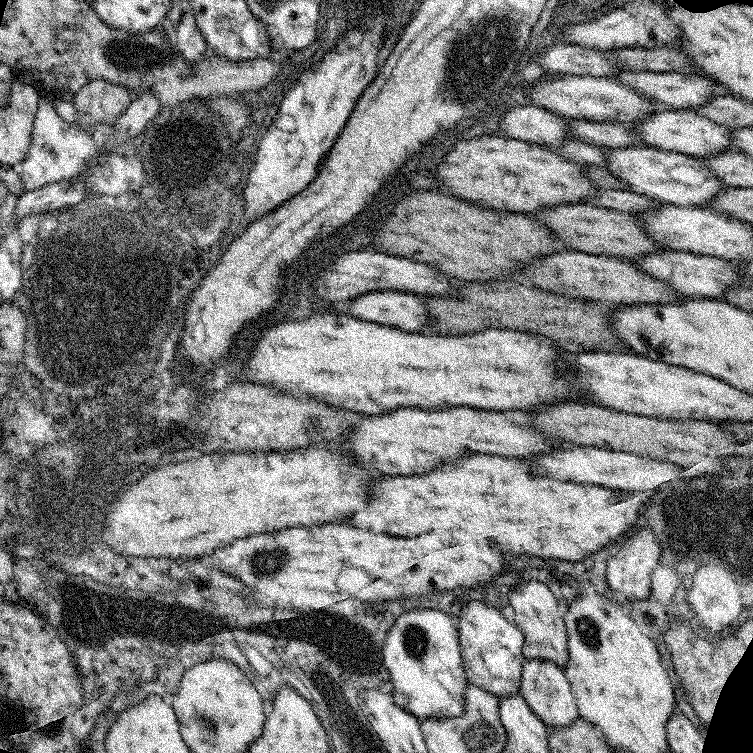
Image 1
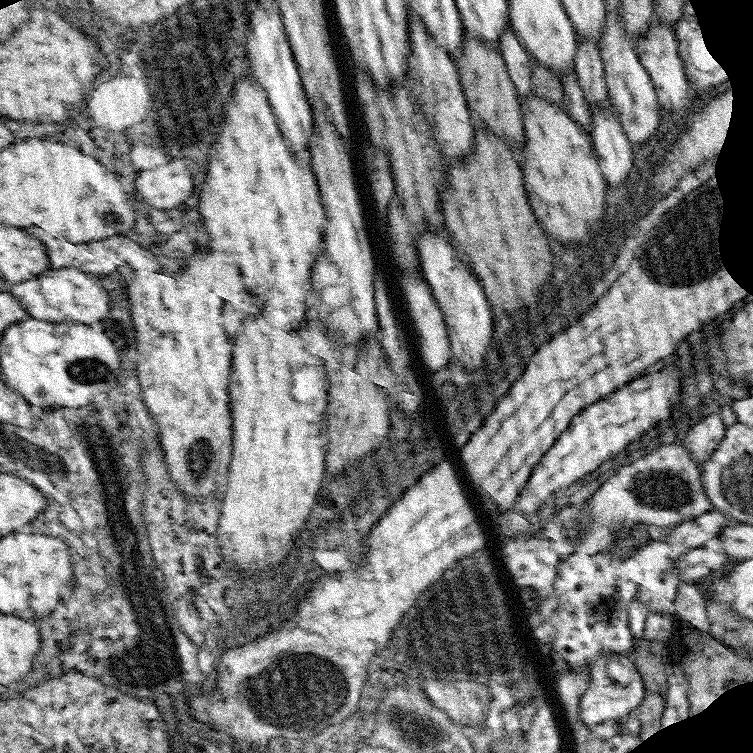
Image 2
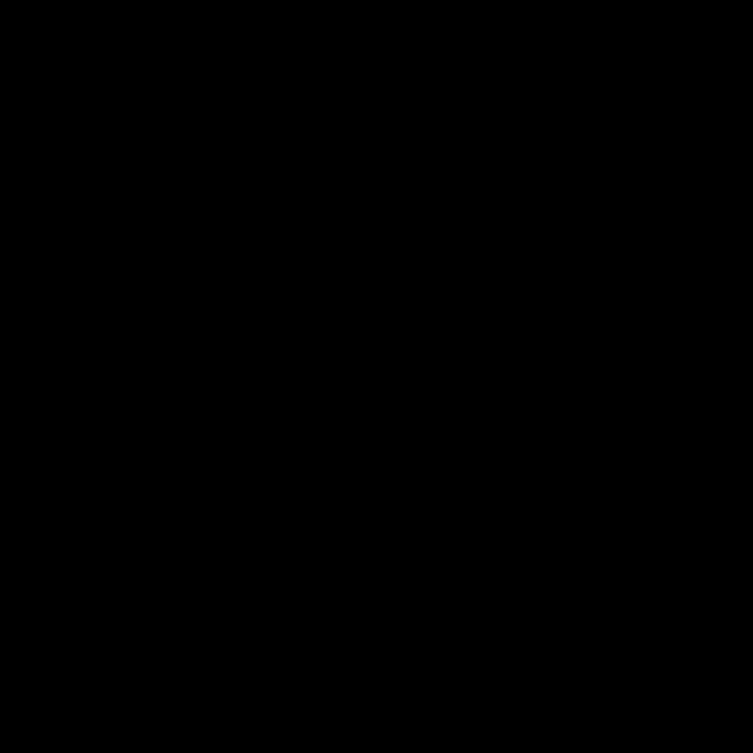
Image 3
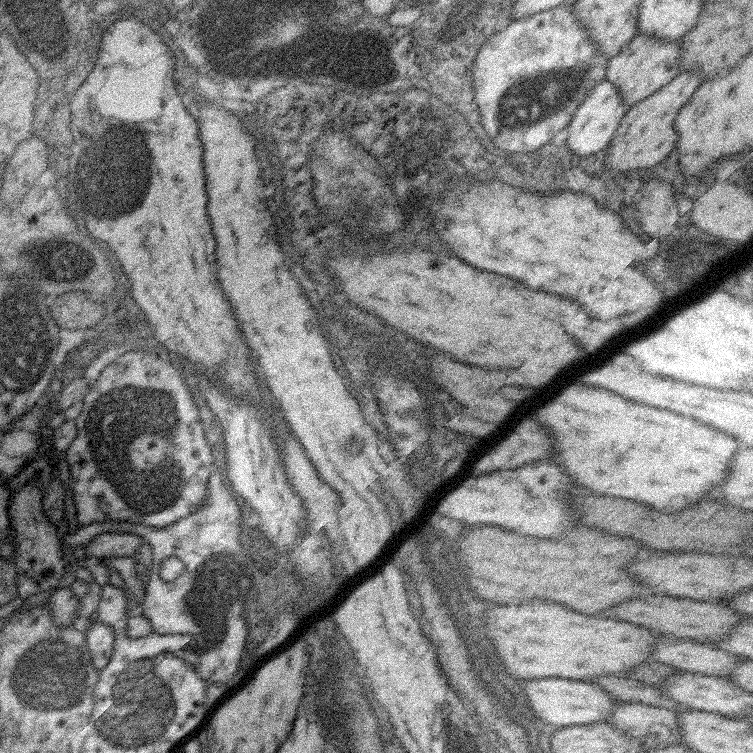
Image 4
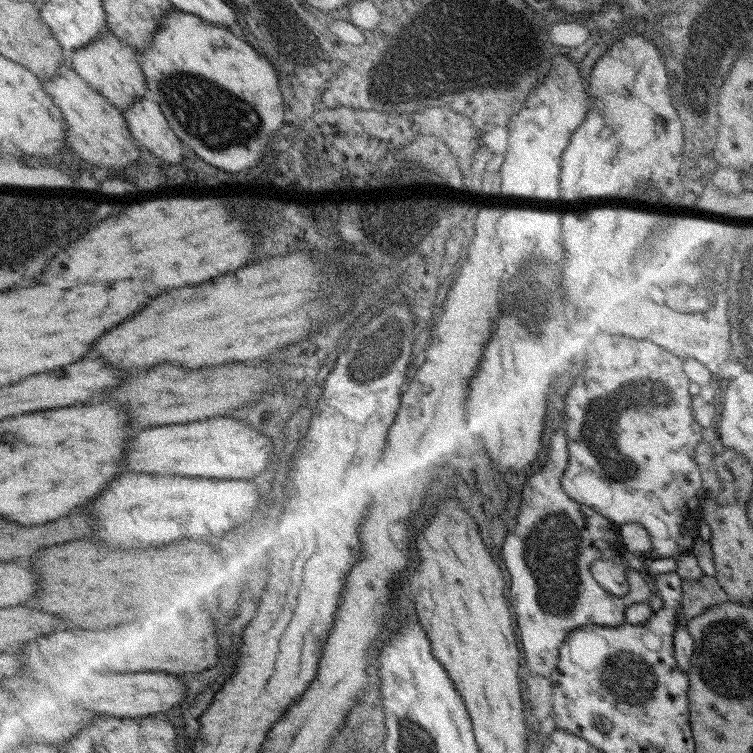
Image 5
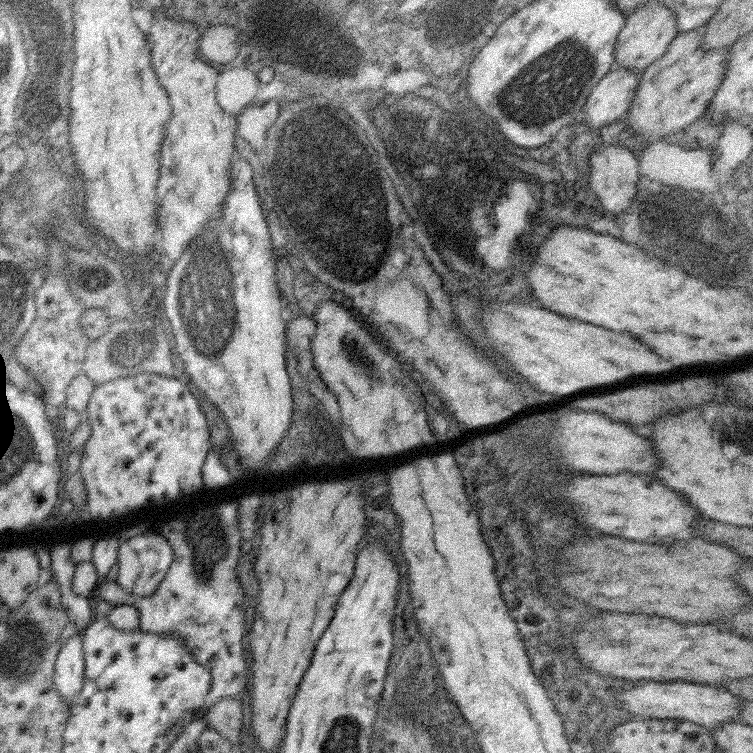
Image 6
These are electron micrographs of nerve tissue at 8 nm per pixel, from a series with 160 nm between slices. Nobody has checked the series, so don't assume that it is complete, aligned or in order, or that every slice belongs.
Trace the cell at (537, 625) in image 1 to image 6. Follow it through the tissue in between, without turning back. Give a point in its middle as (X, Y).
(675, 91)

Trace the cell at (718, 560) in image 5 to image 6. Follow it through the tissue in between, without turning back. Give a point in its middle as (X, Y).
(17, 570)

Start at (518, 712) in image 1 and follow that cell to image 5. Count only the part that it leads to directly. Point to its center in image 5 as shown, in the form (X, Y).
(77, 16)

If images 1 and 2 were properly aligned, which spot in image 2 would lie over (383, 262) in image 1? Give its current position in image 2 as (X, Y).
(491, 354)

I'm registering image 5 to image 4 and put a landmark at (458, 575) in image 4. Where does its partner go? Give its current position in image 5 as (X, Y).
(280, 563)

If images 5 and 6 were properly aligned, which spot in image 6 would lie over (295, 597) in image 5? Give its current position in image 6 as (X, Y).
(463, 595)

